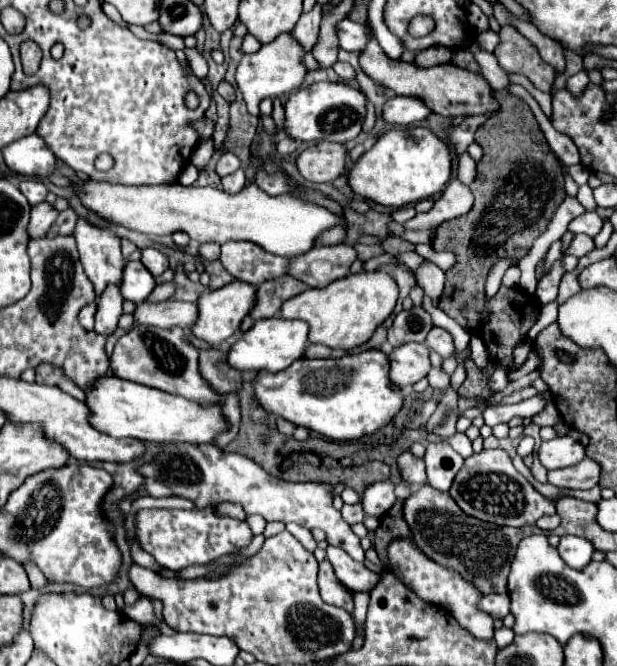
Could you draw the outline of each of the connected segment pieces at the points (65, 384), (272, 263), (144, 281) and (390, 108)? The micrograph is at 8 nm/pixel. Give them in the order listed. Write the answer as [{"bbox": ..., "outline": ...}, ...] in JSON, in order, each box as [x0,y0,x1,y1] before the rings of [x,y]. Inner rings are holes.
[{"bbox":[36,363,84,401],"outline":[[[40,363],[40,365],[36,367],[36,381],[38,381],[38,383],[46,383],[46,385],[56,385],[56,387],[60,387],[64,393],[68,393],[68,395],[84,401],[84,391],[82,391],[72,379],[68,379],[62,369],[58,369],[58,367],[54,367],[54,365]]]},{"bbox":[220,241,290,287],"outline":[[[228,241],[222,245],[220,263],[238,281],[258,287],[268,279],[284,275],[290,259],[264,253],[264,249],[248,241]]]},{"bbox":[120,261,156,303],"outline":[[[140,261],[126,263],[124,279],[122,279],[122,287],[120,287],[120,293],[124,299],[134,301],[134,303],[142,303],[152,293],[154,287],[156,287],[154,277]]]},{"bbox":[382,97,430,125],"outline":[[[392,97],[382,107],[382,121],[390,125],[420,123],[430,115],[428,107],[414,97]]]}]

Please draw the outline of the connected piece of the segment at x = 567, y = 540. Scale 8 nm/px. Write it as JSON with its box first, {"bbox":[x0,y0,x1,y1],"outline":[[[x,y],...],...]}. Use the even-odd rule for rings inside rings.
{"bbox":[558,535,594,569],"outline":[[[566,535],[560,539],[558,545],[558,553],[560,557],[574,569],[582,569],[592,561],[592,553],[594,547],[590,545],[590,541],[582,539],[582,537],[574,537],[574,535]]]}

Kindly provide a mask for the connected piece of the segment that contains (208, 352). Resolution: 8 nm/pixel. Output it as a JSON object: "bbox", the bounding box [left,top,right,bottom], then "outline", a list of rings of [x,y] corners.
{"bbox":[198,347,240,393],"outline":[[[218,347],[210,349],[198,349],[200,353],[200,371],[204,379],[218,391],[218,393],[232,393],[236,391],[236,385],[240,385],[240,373],[238,369],[232,369],[226,361],[226,353]]]}

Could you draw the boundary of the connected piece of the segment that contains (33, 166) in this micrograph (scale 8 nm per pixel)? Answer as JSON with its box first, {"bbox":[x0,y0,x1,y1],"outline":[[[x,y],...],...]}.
{"bbox":[2,135,56,177],"outline":[[[38,135],[22,137],[2,149],[4,163],[24,177],[48,177],[56,169],[56,157]]]}

